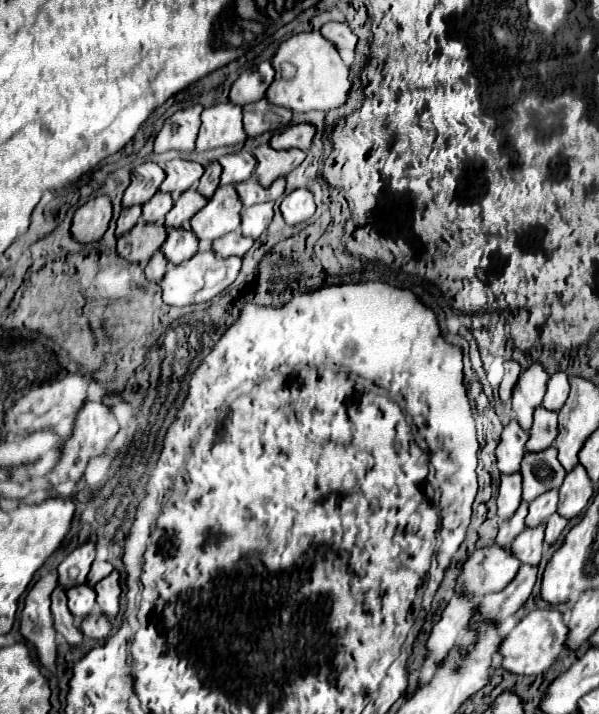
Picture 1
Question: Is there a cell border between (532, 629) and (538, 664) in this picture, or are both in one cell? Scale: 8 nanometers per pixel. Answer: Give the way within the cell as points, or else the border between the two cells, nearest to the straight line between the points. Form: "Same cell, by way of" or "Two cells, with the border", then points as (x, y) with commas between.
Same cell, by way of (533, 649)

